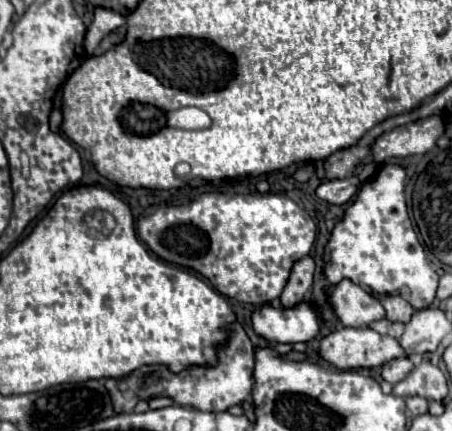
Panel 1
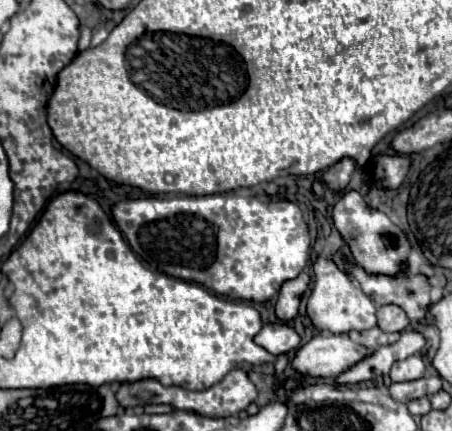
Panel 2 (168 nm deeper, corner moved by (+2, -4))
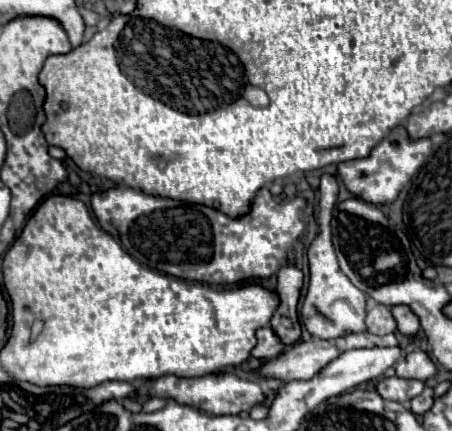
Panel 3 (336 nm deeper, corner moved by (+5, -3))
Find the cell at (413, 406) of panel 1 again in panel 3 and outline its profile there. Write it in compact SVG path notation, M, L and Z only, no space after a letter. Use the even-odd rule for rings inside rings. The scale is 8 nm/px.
M426 387L418 397L414 397L414 399L410 401L410 409L412 409L412 413L422 415L422 413L426 413L426 411L432 407L432 403L434 403L432 389L430 389L430 387Z

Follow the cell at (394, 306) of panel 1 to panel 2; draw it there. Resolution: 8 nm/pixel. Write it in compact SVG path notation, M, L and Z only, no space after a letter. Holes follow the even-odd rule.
M389 304L389 306L381 306L377 310L377 326L383 332L401 332L407 324L409 324L409 320L399 306Z

